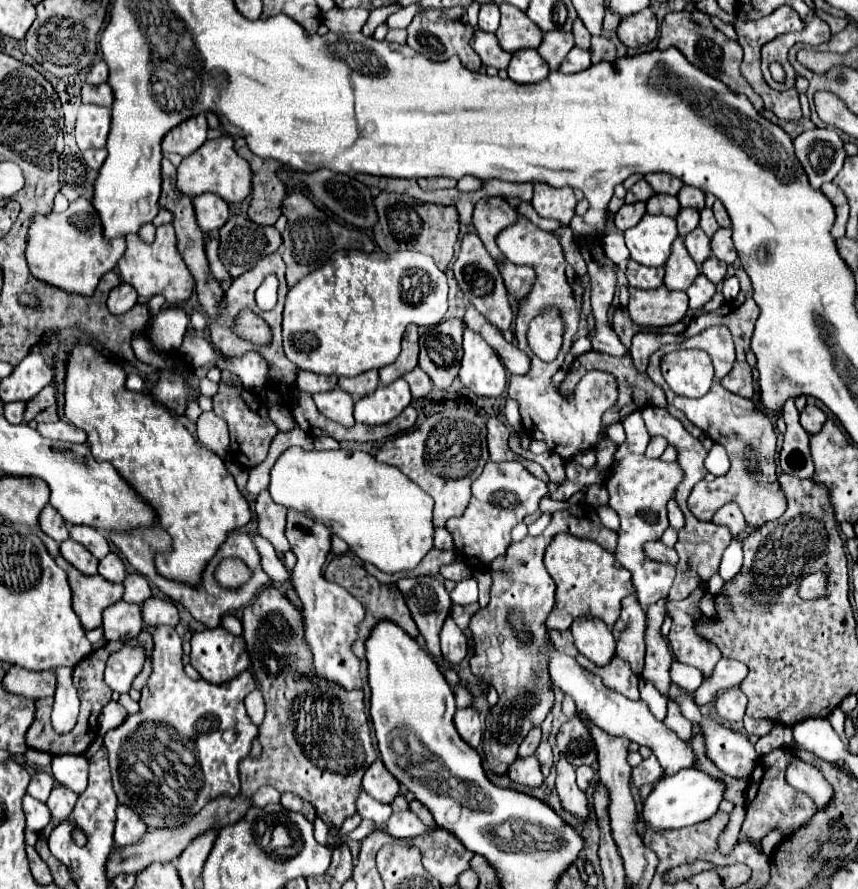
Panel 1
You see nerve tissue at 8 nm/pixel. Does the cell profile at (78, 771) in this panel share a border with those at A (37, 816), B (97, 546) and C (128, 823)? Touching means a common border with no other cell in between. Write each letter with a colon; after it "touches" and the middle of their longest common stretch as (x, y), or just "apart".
A: apart
B: apart
C: apart

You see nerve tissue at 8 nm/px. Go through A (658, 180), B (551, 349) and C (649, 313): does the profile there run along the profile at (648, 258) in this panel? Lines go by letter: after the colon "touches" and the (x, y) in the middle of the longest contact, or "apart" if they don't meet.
A: apart
B: apart
C: apart

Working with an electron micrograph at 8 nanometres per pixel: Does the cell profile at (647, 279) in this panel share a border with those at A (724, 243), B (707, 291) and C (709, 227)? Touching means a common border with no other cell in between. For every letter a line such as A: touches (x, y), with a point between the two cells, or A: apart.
A: apart
B: apart
C: apart

